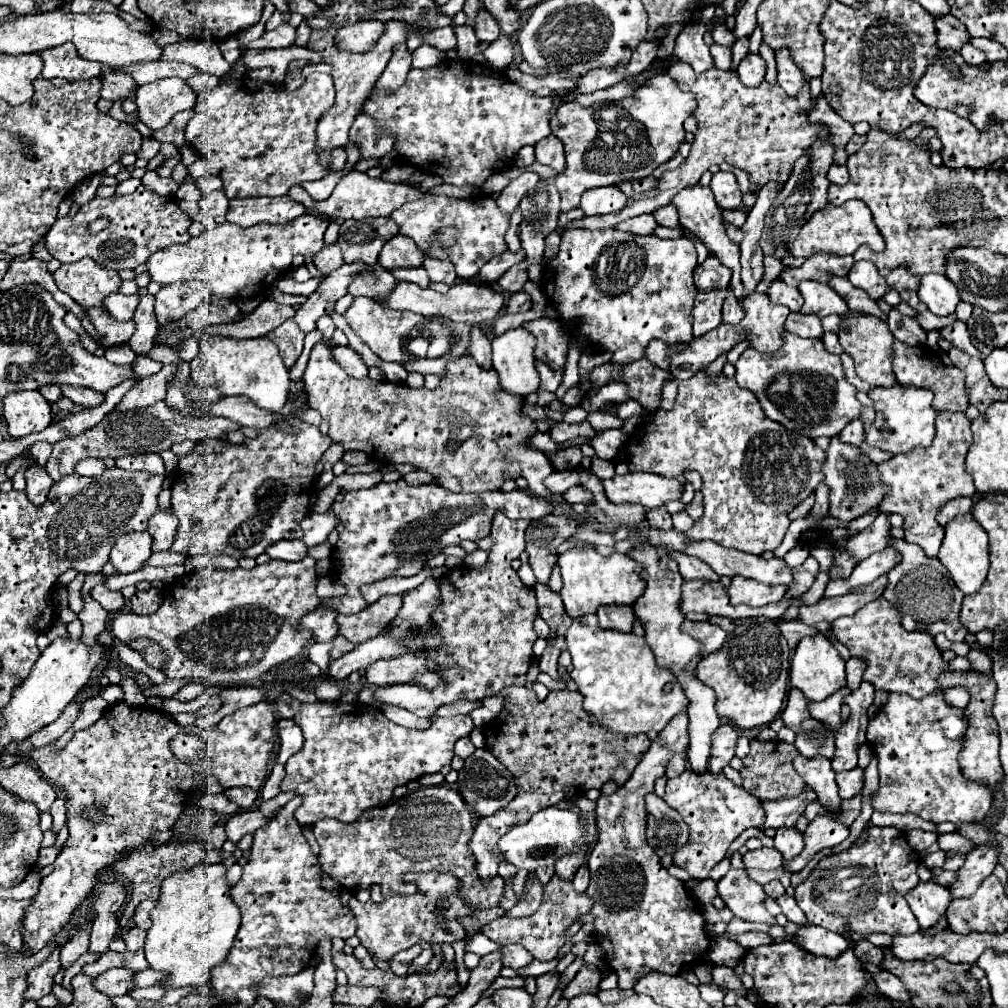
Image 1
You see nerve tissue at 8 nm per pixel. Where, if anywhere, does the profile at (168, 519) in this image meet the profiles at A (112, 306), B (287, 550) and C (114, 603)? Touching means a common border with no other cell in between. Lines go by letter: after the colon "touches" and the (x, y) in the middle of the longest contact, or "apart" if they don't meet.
A: apart
B: apart
C: apart

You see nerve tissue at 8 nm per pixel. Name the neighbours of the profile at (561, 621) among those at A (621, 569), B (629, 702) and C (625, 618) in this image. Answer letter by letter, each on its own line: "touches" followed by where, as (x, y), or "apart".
A: touches (564, 606)
B: touches (564, 634)
C: apart

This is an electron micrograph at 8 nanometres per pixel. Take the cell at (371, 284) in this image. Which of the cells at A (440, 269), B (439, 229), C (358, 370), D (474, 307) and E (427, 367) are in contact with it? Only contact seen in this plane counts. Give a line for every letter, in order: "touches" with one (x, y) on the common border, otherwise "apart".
A: apart
B: apart
C: apart
D: touches (392, 289)
E: touches (365, 296)

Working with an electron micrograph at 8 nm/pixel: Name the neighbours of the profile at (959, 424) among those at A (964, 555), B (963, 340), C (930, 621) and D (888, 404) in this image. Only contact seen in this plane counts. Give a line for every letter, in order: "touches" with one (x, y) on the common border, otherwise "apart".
A: touches (941, 542)
B: apart
C: touches (920, 547)
D: touches (922, 446)

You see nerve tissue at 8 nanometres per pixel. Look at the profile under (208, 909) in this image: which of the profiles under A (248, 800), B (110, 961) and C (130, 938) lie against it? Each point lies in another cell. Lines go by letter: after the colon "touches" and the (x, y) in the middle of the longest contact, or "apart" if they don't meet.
A: apart
B: touches (145, 957)
C: touches (145, 939)

